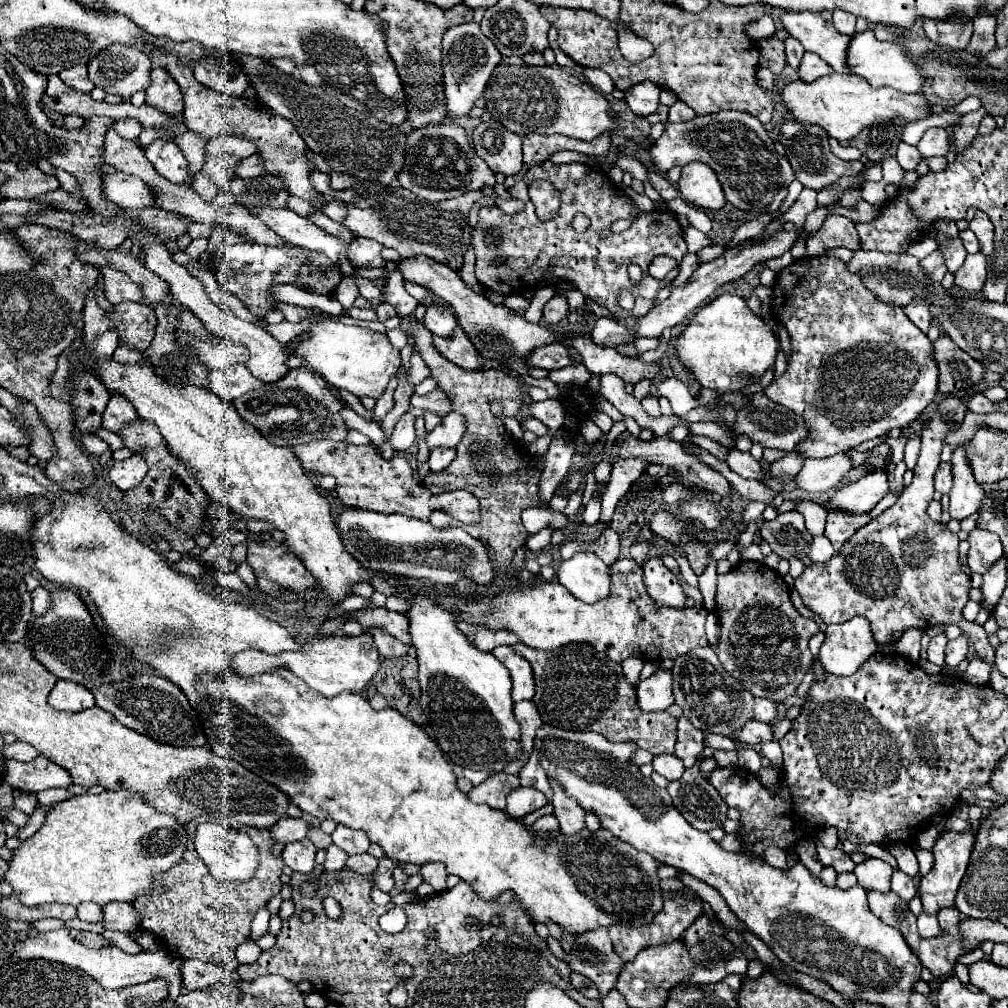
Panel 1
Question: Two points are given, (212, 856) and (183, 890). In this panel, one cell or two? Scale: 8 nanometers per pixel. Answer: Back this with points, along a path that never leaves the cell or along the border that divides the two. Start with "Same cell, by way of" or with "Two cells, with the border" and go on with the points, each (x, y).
Two cells, with the border (197, 834), (194, 838), (194, 844), (199, 857), (209, 867), (209, 873), (217, 881), (226, 883)

